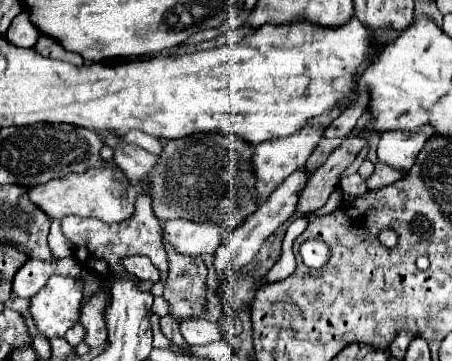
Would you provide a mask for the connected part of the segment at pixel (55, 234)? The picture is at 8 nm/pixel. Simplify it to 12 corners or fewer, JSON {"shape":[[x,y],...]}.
{"shape":[[60,222],[50,224],[48,244],[56,258],[72,256],[72,244],[64,238]]}

